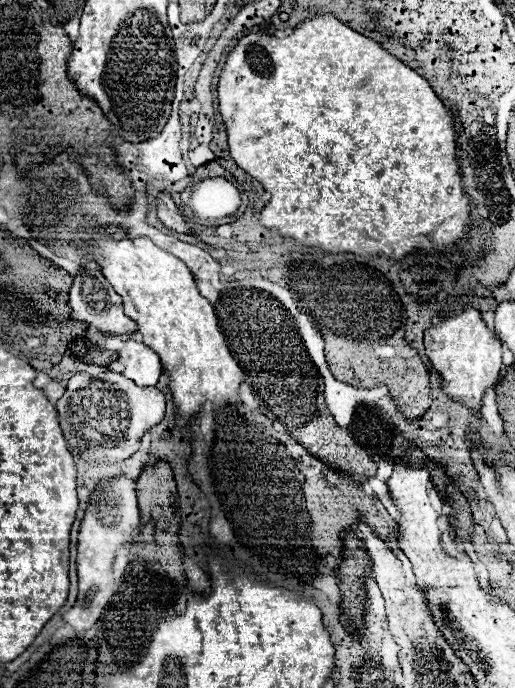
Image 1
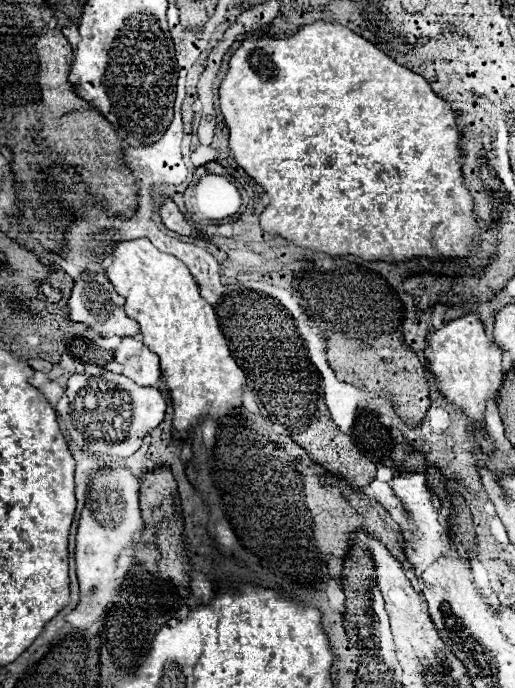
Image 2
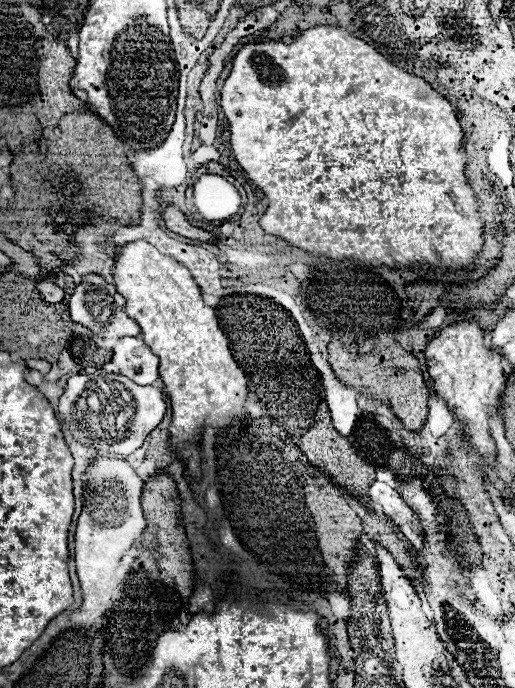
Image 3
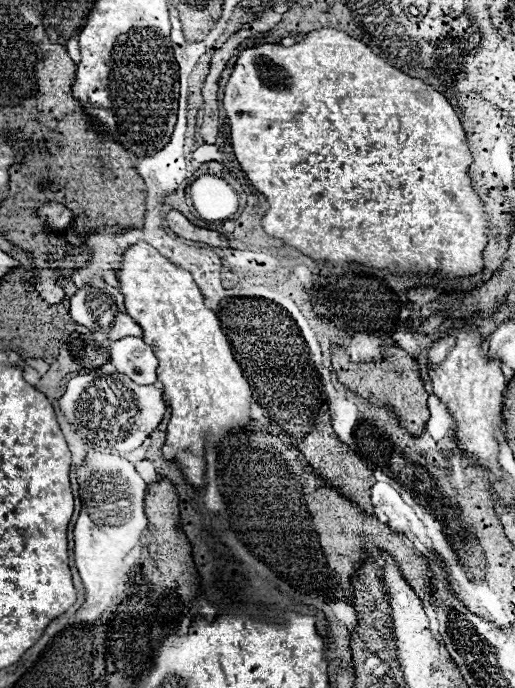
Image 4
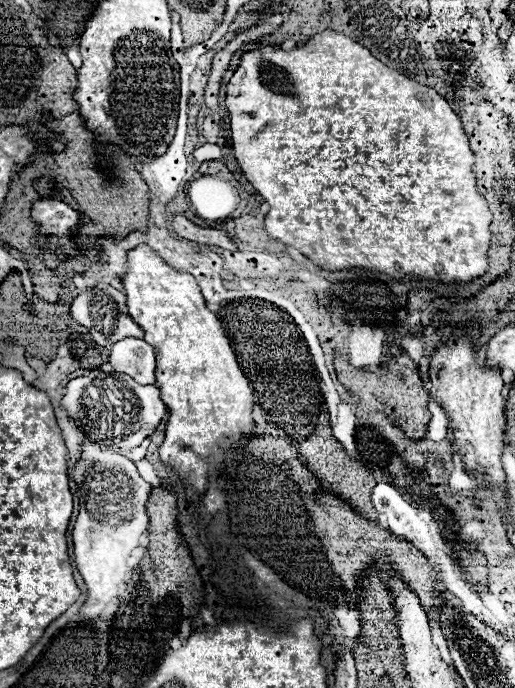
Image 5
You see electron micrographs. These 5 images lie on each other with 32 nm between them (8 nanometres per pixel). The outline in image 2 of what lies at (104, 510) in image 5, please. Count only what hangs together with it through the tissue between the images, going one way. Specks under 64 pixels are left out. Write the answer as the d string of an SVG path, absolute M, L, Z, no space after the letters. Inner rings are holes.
M112 464L112 472L98 474L92 480L92 490L88 492L86 508L82 510L82 518L76 534L76 570L80 582L80 602L66 616L78 632L88 630L106 610L116 590L114 568L120 550L128 548L134 542L134 534L142 532L144 522L140 518L138 508L138 478L132 476L126 468Z

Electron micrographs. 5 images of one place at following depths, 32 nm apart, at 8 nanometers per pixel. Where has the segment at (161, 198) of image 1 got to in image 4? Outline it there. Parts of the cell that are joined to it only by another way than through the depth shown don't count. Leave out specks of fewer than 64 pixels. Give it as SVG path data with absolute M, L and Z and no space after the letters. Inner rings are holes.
M168 210L166 212L166 222L168 222L168 228L172 232L176 232L178 236L182 238L188 238L188 240L196 240L196 242L204 242L204 244L210 244L210 246L228 246L226 238L214 230L206 230L206 228L198 228L194 224L190 224L182 212L178 210Z

